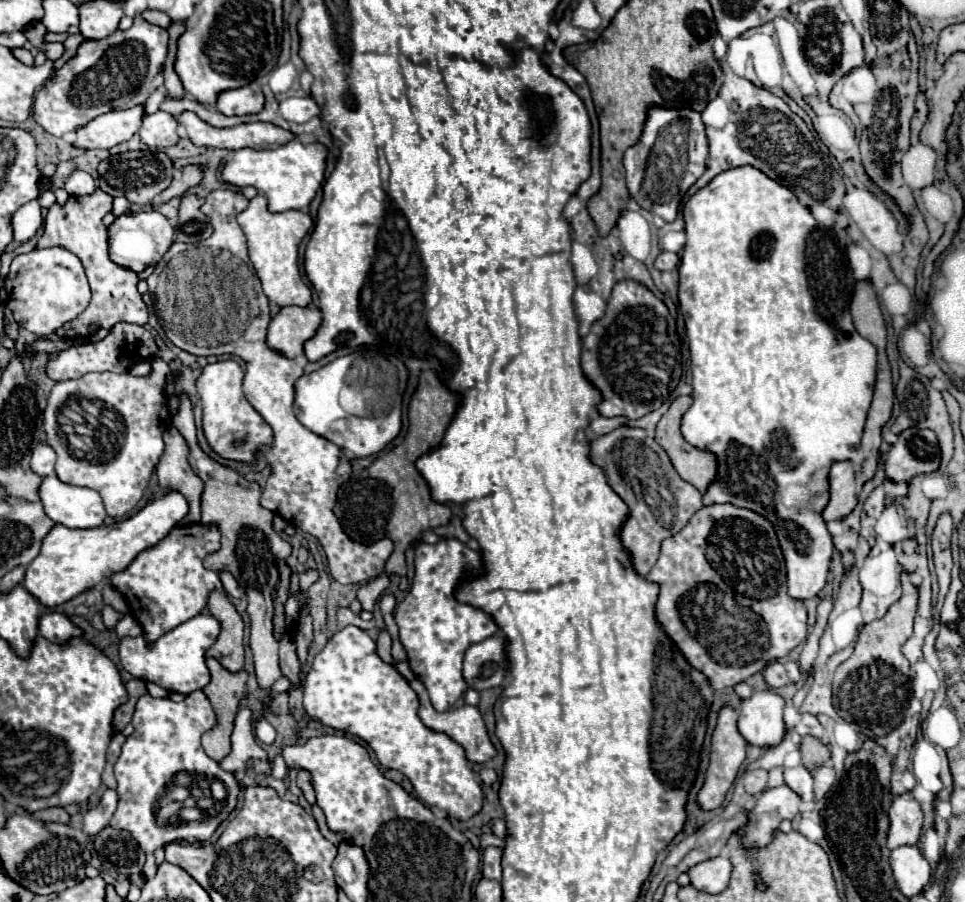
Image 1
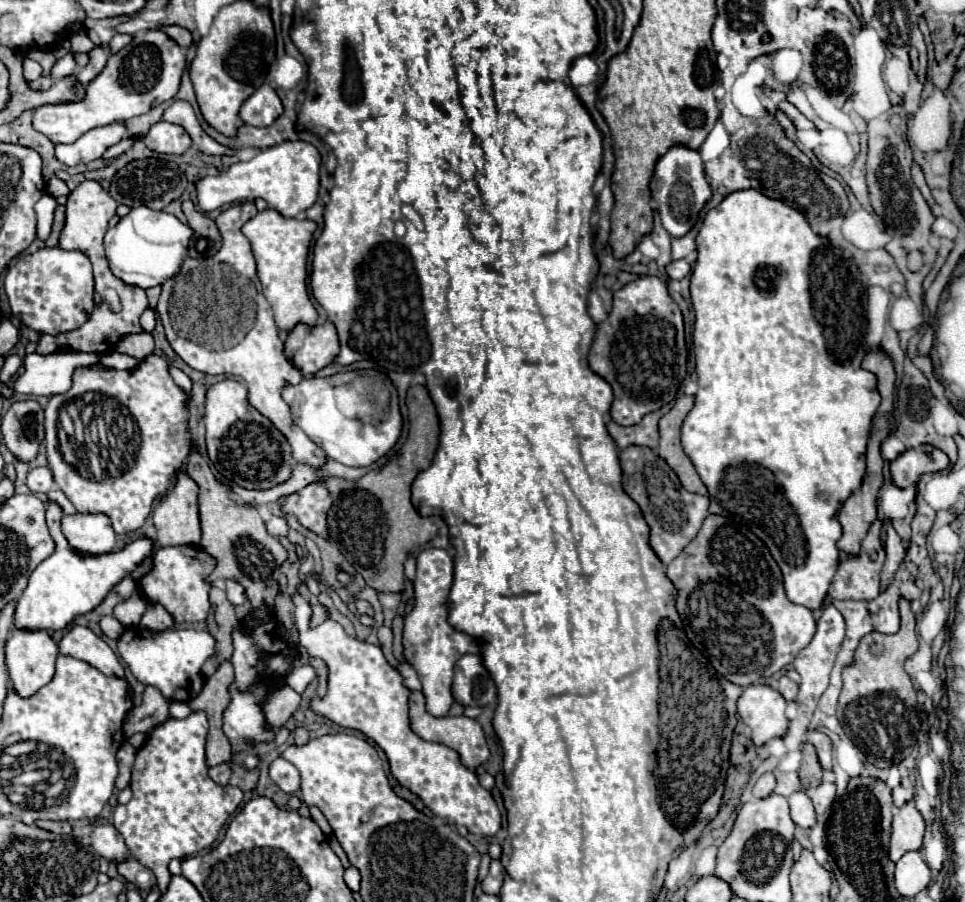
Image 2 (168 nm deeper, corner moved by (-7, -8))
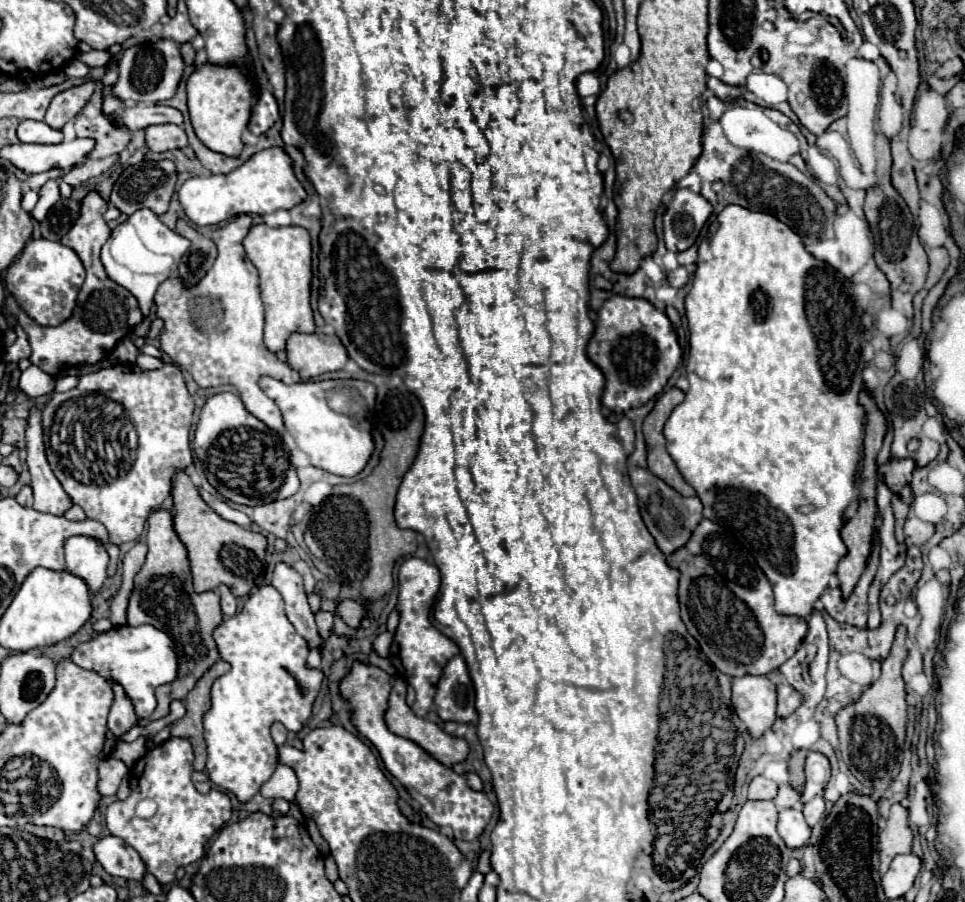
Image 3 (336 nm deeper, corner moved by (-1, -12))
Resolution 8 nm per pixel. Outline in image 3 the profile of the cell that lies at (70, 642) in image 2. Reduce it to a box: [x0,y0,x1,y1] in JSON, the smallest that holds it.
[108,679,138,737]

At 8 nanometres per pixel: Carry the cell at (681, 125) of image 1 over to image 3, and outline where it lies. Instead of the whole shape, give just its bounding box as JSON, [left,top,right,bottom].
[662,187,712,253]

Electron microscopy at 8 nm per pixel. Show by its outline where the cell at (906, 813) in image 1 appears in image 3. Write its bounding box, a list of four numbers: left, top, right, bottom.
[880,805,912,873]

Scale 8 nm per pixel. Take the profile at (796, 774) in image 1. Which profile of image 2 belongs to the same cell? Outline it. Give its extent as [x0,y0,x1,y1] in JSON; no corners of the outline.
[788,791,816,829]

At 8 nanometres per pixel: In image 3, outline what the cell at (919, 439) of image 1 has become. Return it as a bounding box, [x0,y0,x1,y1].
[884,459,916,493]

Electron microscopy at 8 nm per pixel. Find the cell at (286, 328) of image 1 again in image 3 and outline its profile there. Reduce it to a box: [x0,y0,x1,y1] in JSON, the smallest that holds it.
[286,333,348,381]

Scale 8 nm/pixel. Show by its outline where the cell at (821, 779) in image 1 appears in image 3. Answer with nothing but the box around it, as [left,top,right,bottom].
[804,795,824,827]

